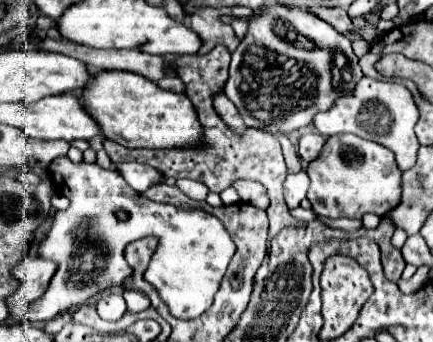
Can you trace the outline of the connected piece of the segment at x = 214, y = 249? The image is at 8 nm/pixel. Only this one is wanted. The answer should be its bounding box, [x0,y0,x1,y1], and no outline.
[25,157,235,321]

